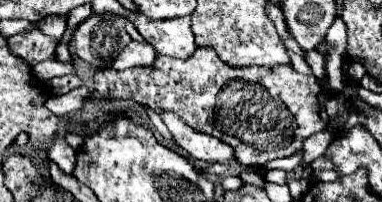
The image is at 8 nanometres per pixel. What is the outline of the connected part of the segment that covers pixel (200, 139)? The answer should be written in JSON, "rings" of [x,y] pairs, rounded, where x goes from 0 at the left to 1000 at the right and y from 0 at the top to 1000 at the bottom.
{"rings":[[[421,569],[421,589],[432,599],[437,639],[458,678],[463,718],[479,728],[500,777],[542,797],[542,807],[615,797],[615,738],[584,708],[579,688],[495,639],[484,609],[474,609],[474,589],[463,589],[463,569]]]}

